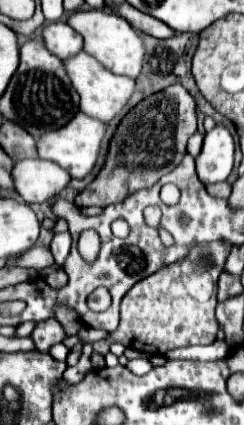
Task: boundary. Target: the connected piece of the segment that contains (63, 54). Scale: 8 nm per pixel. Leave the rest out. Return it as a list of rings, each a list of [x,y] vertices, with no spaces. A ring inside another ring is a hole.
[[[56,21],[44,27],[44,43],[48,51],[52,51],[58,59],[70,59],[70,55],[76,55],[84,47],[82,35],[78,35],[68,23]]]

